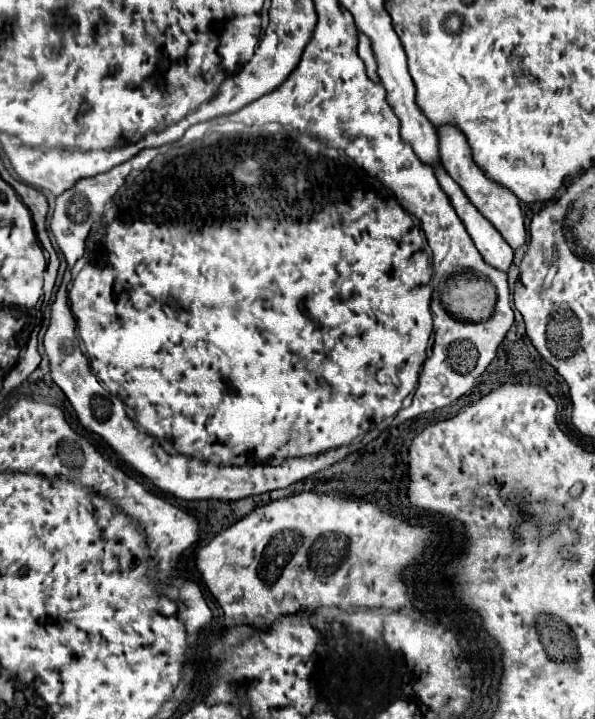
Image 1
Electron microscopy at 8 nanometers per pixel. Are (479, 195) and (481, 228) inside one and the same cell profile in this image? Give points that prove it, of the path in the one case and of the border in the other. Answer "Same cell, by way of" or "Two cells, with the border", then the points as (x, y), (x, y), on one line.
Two cells, with the border (456, 181), (460, 188), (464, 190), (470, 202), (476, 206), (478, 212), (494, 225), (494, 228), (506, 239), (506, 242)

